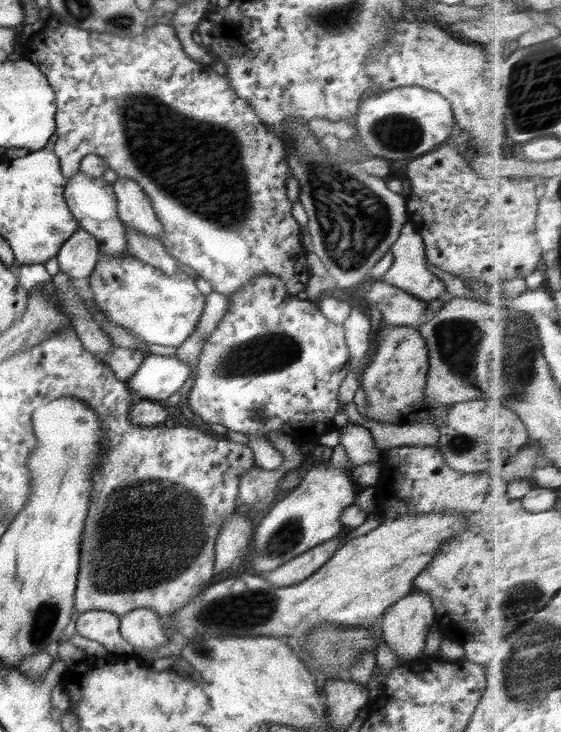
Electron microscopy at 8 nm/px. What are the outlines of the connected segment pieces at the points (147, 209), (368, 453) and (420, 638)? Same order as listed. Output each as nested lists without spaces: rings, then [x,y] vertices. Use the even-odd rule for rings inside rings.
[[[118,177],[112,187],[117,198],[118,218],[125,226],[132,226],[132,230],[159,240],[162,223],[140,184],[130,178]]]
[[[350,423],[343,430],[342,444],[351,464],[379,463],[381,450],[376,447],[372,434],[360,426]]]
[[[411,591],[384,611],[384,616],[380,617],[378,626],[381,630],[381,638],[404,663],[423,658],[427,635],[435,622],[437,618],[430,595],[422,591]]]

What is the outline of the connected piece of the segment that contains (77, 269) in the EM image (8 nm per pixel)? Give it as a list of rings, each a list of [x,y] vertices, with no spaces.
[[[78,226],[68,239],[56,251],[59,272],[64,272],[72,282],[77,279],[89,278],[97,262],[100,260],[98,242]]]

